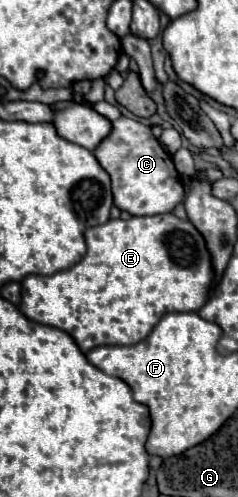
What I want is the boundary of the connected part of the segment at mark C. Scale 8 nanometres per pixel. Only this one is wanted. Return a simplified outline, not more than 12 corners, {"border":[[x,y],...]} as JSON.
{"border":[[117,118],[93,150],[113,204],[173,212],[183,184],[151,128]]}

